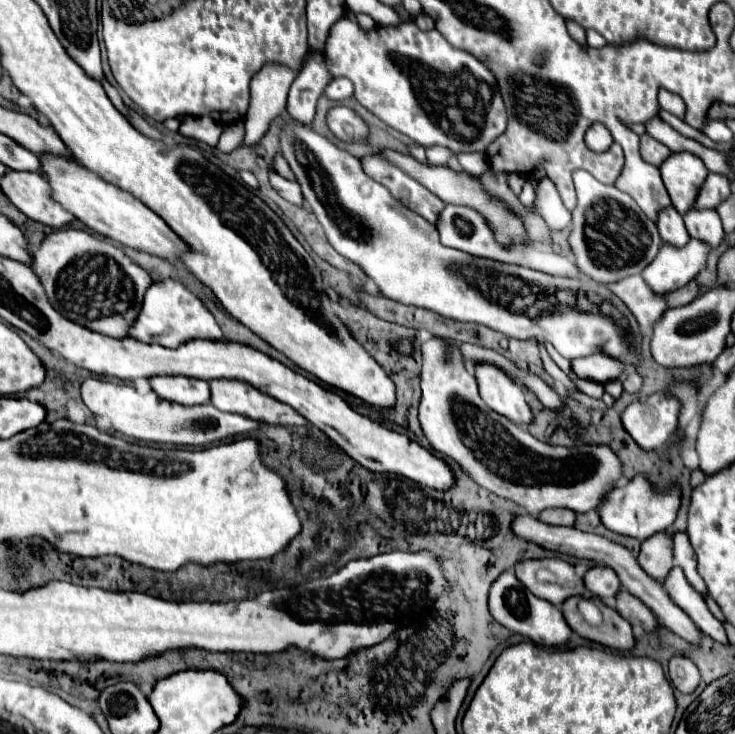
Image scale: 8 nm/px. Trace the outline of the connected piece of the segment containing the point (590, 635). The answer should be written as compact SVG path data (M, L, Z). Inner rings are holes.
M571 597L563 603L563 615L569 623L569 627L581 635L583 639L589 639L589 641L595 641L603 647L609 647L609 649L617 649L617 651L631 651L635 647L635 637L633 637L633 629L631 625L611 607L603 605L599 599L597 599L597 607L601 609L603 613L603 623L593 627L589 625L579 609L577 609L577 603L581 601L581 597Z

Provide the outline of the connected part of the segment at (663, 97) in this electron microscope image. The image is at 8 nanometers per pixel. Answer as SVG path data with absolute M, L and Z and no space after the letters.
M660 88L658 92L658 101L662 109L667 112L677 115L677 117L683 117L685 113L685 103L683 99L679 99L679 95L675 95L664 88Z

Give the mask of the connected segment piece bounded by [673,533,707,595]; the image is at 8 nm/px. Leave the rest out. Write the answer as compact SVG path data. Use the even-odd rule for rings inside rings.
M675 533L673 535L673 559L675 559L675 565L681 567L683 573L687 573L689 585L693 585L693 589L697 589L701 595L707 595L707 587L697 573L695 551L693 551L693 547L689 543L689 537L685 533Z

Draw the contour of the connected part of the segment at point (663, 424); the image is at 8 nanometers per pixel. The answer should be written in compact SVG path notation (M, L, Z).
M665 393L649 395L645 401L631 403L621 423L633 441L645 451L661 451L677 429L677 415L681 403Z

